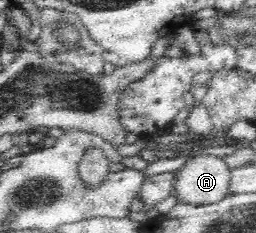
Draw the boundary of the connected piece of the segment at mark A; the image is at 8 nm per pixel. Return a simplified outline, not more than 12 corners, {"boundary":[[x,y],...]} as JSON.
{"boundary":[[197,155],[176,171],[173,195],[209,206],[228,196],[223,157]]}

